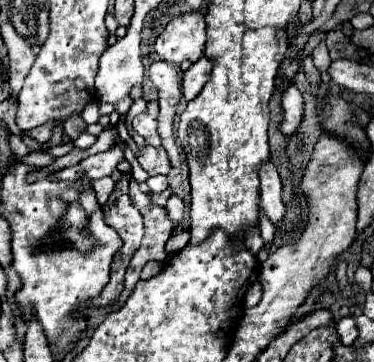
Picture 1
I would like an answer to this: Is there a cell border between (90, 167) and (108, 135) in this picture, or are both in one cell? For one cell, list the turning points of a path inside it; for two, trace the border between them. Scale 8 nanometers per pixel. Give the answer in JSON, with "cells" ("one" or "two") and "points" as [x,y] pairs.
{"cells":"two","points":[[87,154],[95,155],[98,153],[106,152],[115,143]]}

